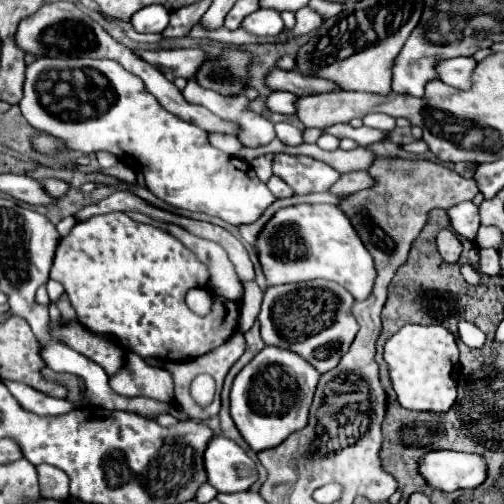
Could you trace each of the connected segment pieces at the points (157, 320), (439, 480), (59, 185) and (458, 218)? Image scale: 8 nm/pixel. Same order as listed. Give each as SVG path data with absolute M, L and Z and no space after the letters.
M111 212L103 216L93 216L85 222L77 222L75 228L65 238L61 238L49 278L63 284L69 302L77 312L79 322L87 330L91 330L93 334L111 336L125 350L135 352L141 358L149 356L161 360L175 360L175 356L199 358L215 350L223 342L227 342L239 328L239 314L235 312L238 303L217 296L213 292L211 296L215 306L207 316L197 316L195 312L191 312L185 304L185 294L191 288L209 290L207 266L199 262L197 256L169 232L151 224L139 224L123 212Z
M429 452L419 462L423 478L443 492L459 488L477 488L487 478L485 460L479 454L467 452Z
M47 178L47 180L41 180L41 186L45 188L45 192L49 194L49 196L53 196L53 198L59 198L59 196L63 196L65 192L67 192L67 184L65 182L61 182L61 180L55 180L55 178Z
M463 202L463 204L457 204L455 208L447 210L447 214L449 214L451 224L453 224L453 228L457 230L457 234L475 240L477 230L479 230L479 226L481 226L479 206L475 206L473 202Z

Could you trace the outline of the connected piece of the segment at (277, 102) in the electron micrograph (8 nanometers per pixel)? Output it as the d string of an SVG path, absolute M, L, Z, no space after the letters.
M273 92L267 98L267 106L271 112L279 114L297 114L297 96L291 92Z

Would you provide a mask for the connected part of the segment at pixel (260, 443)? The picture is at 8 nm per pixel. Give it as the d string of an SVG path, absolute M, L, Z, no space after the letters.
M265 346L237 376L231 388L231 416L251 450L261 452L281 444L287 436L307 426L319 372L299 354Z

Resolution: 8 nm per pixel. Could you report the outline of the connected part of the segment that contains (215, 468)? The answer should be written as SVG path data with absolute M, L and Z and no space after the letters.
M215 436L207 446L205 470L217 492L233 494L249 490L257 482L257 466L233 440Z

